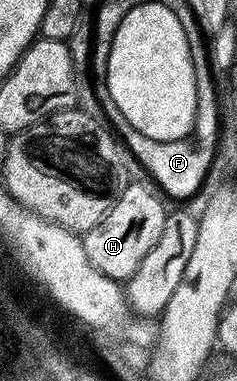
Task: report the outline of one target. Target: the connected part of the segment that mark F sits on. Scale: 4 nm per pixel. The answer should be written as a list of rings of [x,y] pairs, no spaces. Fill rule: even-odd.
[[[210,73],[205,74],[205,79],[203,76],[196,85],[196,120],[191,133],[185,139],[159,143],[150,137],[146,137],[146,133],[138,133],[138,129],[134,129],[134,125],[130,125],[130,121],[126,121],[122,109],[118,109],[114,105],[114,97],[110,97],[108,86],[100,87],[100,103],[105,107],[103,118],[110,124],[111,130],[119,136],[123,146],[129,152],[132,150],[136,154],[137,161],[152,174],[153,181],[151,180],[151,182],[165,196],[167,196],[166,194],[173,195],[176,199],[188,199],[200,186],[202,188],[205,186],[208,170],[211,169],[217,151],[216,100],[218,100],[218,94],[215,78]]]

